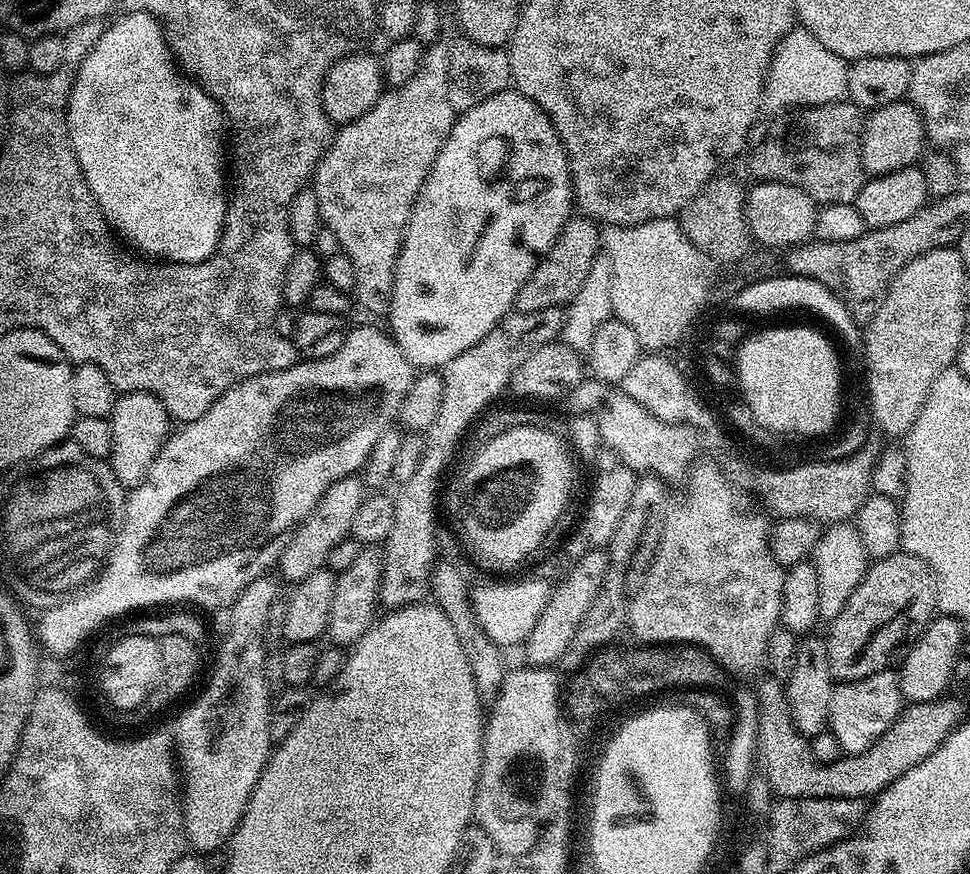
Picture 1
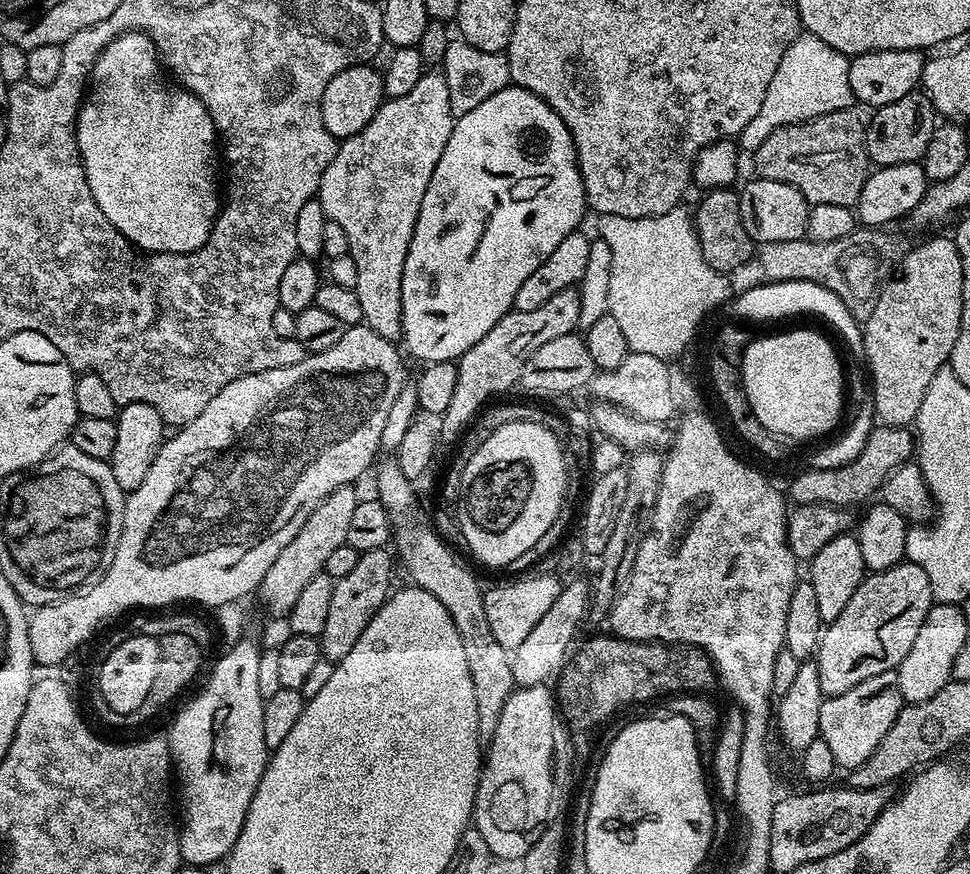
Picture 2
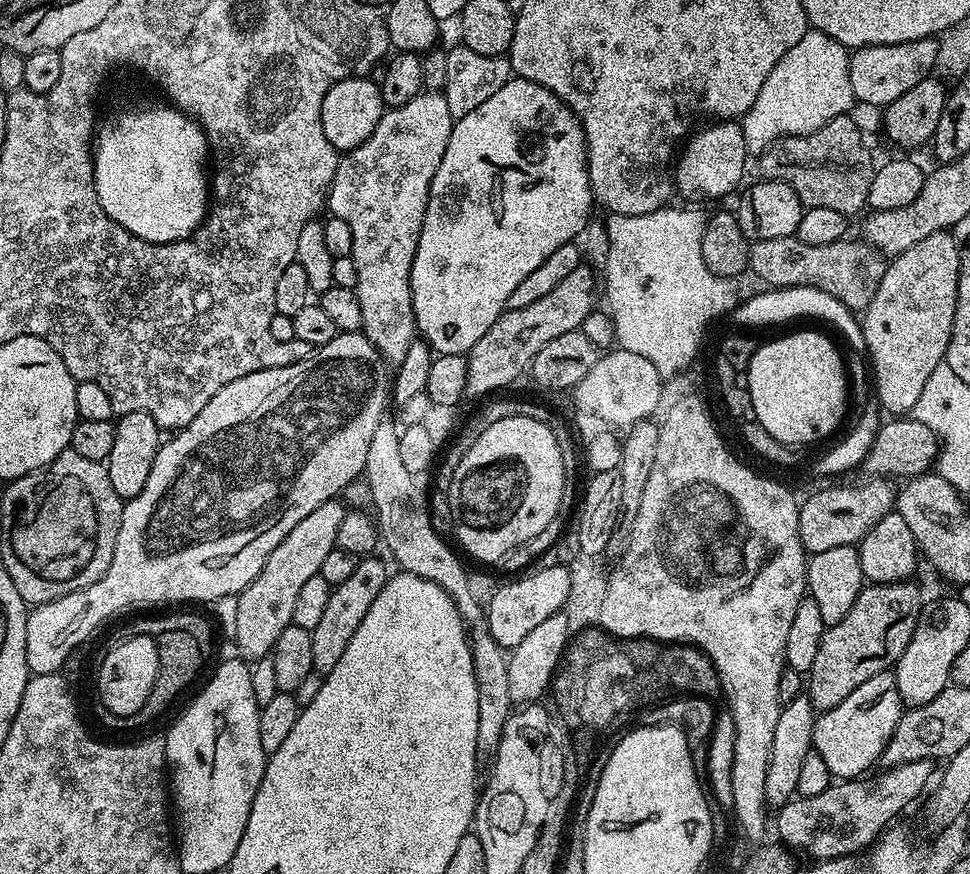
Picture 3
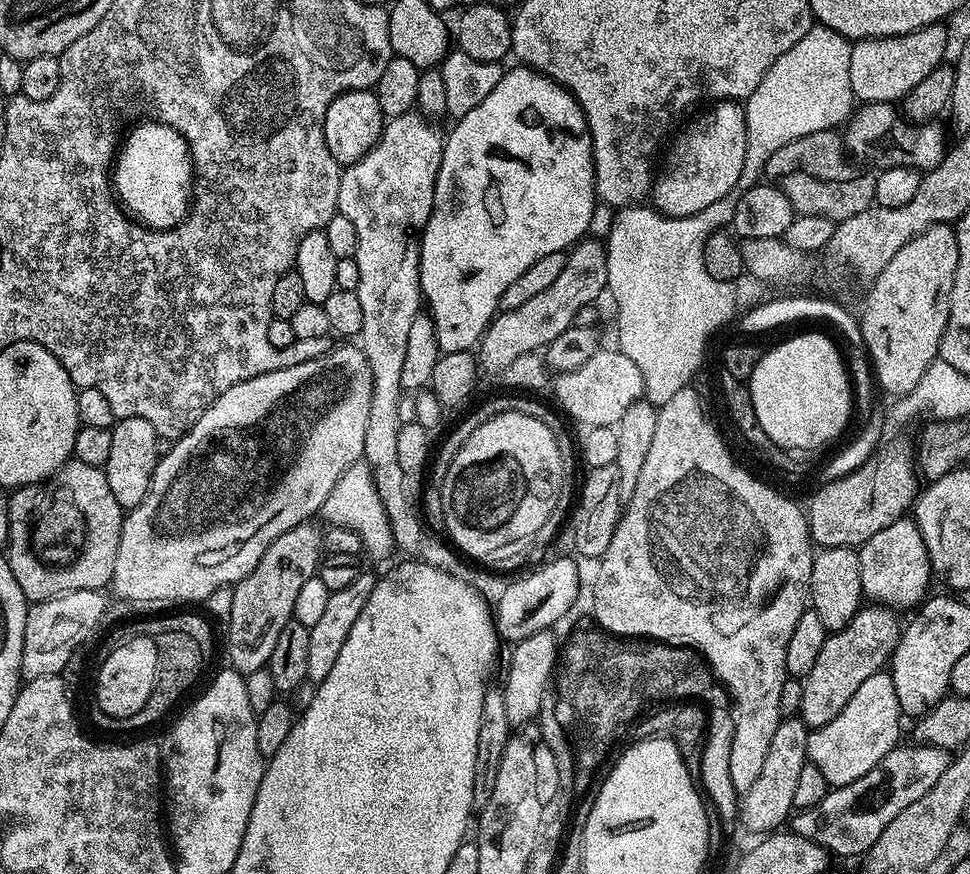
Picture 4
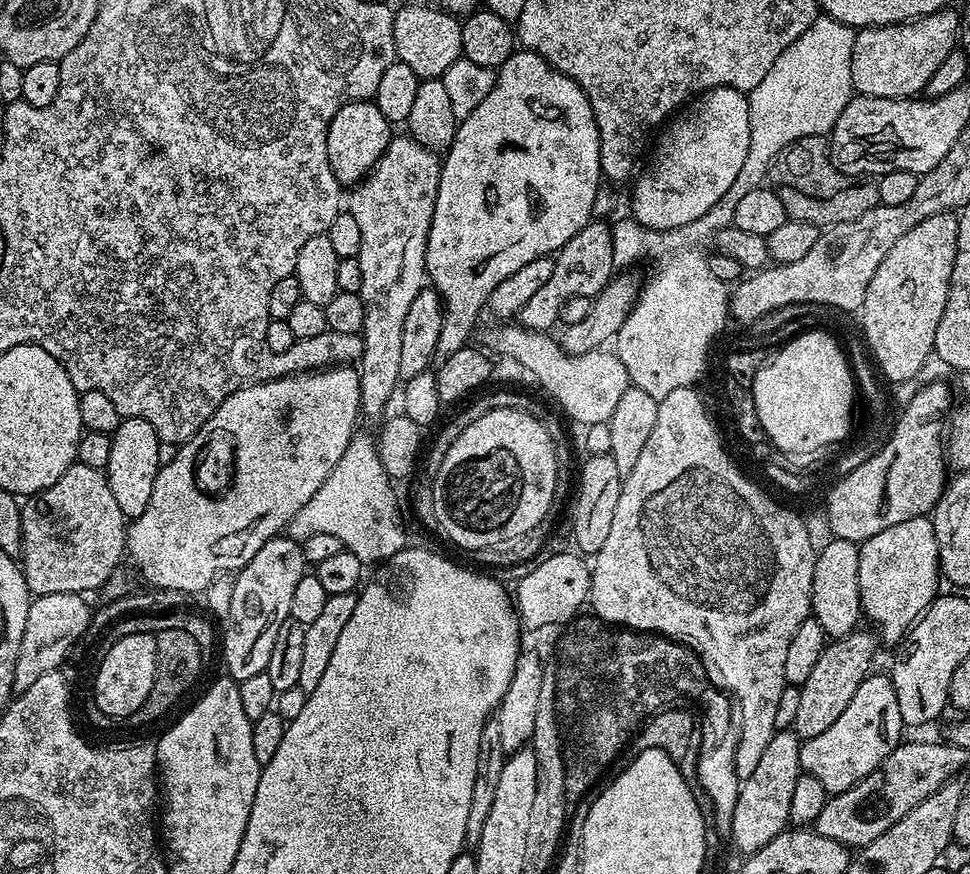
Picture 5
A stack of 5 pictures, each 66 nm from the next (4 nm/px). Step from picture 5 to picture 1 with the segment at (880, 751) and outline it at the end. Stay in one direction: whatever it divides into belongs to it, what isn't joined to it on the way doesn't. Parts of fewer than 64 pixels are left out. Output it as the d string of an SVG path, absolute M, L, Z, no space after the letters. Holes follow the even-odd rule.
M892 670L870 674L861 680L837 683L830 698L827 731L834 734L841 753L864 752L874 746L882 734L886 734L904 703L904 695L900 693L900 677Z

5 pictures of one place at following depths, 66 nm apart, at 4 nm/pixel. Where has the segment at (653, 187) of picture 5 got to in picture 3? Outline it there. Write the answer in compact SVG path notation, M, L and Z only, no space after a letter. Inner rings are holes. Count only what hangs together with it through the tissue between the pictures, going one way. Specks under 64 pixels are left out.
M712 122L704 127L708 128L687 137L674 164L675 191L688 200L716 200L730 195L744 176L744 163L750 160L744 129L739 123Z

